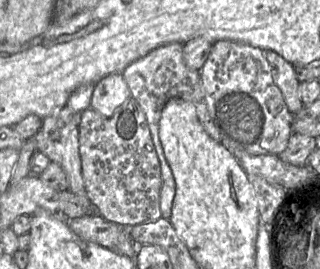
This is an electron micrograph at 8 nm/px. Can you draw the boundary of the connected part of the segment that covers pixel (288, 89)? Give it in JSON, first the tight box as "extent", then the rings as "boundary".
{"extent":[264,50,304,115],"boundary":[[[264,50],[264,55],[272,67],[275,83],[281,90],[289,111],[296,115],[304,104],[300,97],[300,82],[296,77],[294,66],[275,51]]]}

